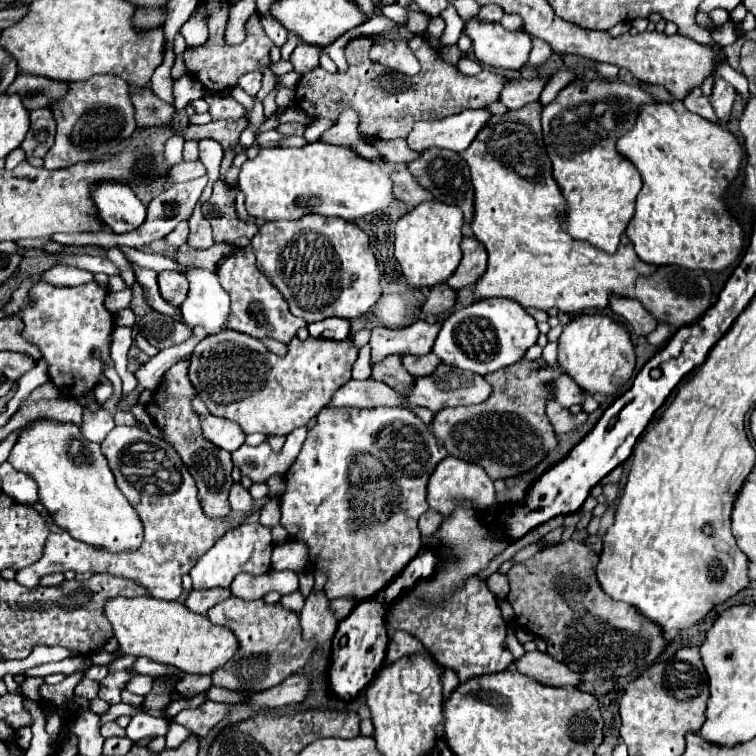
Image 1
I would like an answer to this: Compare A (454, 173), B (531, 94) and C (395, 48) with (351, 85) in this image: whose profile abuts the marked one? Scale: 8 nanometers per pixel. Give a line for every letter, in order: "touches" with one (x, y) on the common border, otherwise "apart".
A: apart
B: touches (500, 90)
C: touches (395, 69)

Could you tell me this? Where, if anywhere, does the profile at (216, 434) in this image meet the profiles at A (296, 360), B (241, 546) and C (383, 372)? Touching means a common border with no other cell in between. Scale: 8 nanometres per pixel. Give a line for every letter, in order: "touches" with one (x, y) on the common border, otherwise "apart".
A: touches (231, 420)
B: apart
C: apart

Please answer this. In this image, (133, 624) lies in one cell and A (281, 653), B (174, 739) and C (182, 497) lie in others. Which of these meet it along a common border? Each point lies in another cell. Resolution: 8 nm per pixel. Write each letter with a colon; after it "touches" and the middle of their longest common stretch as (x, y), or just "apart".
A: touches (233, 636)
B: apart
C: touches (162, 599)

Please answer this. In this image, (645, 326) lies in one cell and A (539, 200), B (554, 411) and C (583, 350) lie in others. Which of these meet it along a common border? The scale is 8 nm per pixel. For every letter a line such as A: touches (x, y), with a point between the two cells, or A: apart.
A: touches (619, 296)
B: apart
C: touches (624, 323)

